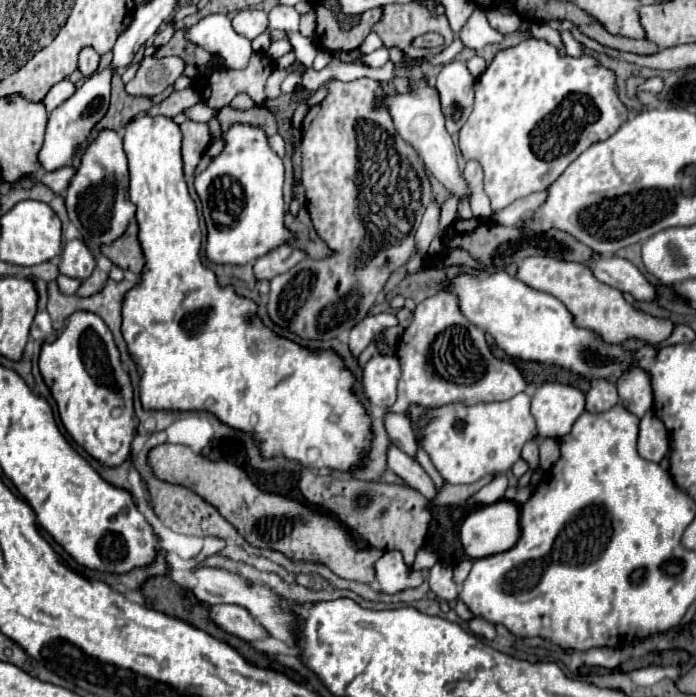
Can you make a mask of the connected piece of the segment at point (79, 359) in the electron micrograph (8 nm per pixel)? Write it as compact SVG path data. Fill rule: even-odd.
M75 311L69 317L69 325L55 341L45 341L39 355L39 371L49 387L57 407L61 423L77 445L81 445L91 457L105 465L119 465L131 451L131 439L135 435L137 419L133 413L133 387L127 371L121 367L119 351L113 343L109 327L105 327L99 315L91 311Z

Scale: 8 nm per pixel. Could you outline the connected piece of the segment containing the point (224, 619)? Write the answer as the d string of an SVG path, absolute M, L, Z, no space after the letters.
M213 605L211 619L227 633L233 633L245 641L261 641L269 637L269 633L255 621L255 617L239 605Z

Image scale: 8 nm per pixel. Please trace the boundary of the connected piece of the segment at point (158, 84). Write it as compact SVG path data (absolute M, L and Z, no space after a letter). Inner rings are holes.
M145 57L137 69L137 75L125 85L125 91L133 97L155 97L161 95L163 89L173 85L183 73L183 61L179 57Z

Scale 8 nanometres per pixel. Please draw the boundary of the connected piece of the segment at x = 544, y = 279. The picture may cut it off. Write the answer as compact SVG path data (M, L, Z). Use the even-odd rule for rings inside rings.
M531 255L519 263L517 279L537 291L545 291L557 297L571 311L573 323L577 323L577 327L597 333L601 339L605 339L605 343L621 345L629 339L637 339L637 341L647 341L651 345L657 345L669 339L669 335L675 329L675 325L669 319L657 319L635 309L631 303L623 299L621 291L597 281L583 263L573 263L573 261L563 261L563 259L543 257L543 255Z

